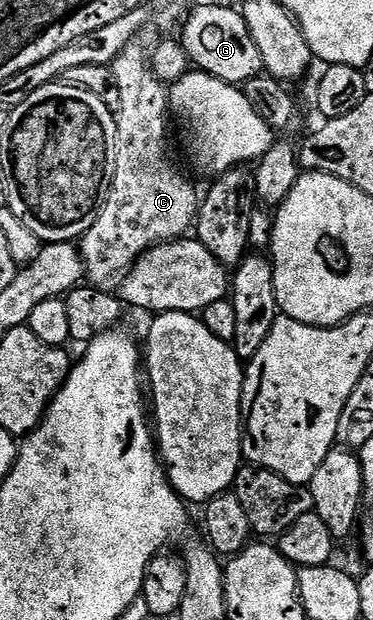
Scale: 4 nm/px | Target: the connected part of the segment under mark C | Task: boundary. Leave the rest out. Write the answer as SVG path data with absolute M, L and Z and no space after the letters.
M134 41L128 44L110 65L113 77L117 81L117 89L121 93L115 116L120 145L117 149L117 166L113 168L113 185L97 221L89 225L89 229L77 243L83 258L86 278L94 286L102 288L118 284L150 247L155 247L158 243L170 243L172 239L184 238L194 228L201 202L200 192L195 192L194 185L175 168L175 163L167 152L169 91L164 80L158 79L152 73L148 48L143 48L140 43Z

